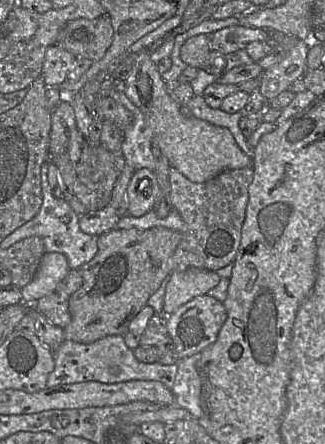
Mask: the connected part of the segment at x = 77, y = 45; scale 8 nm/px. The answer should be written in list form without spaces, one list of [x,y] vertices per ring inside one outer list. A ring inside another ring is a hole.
[[[108,16],[95,19],[79,18],[65,24],[57,43],[77,59],[93,62],[103,58],[113,40],[114,30]]]

